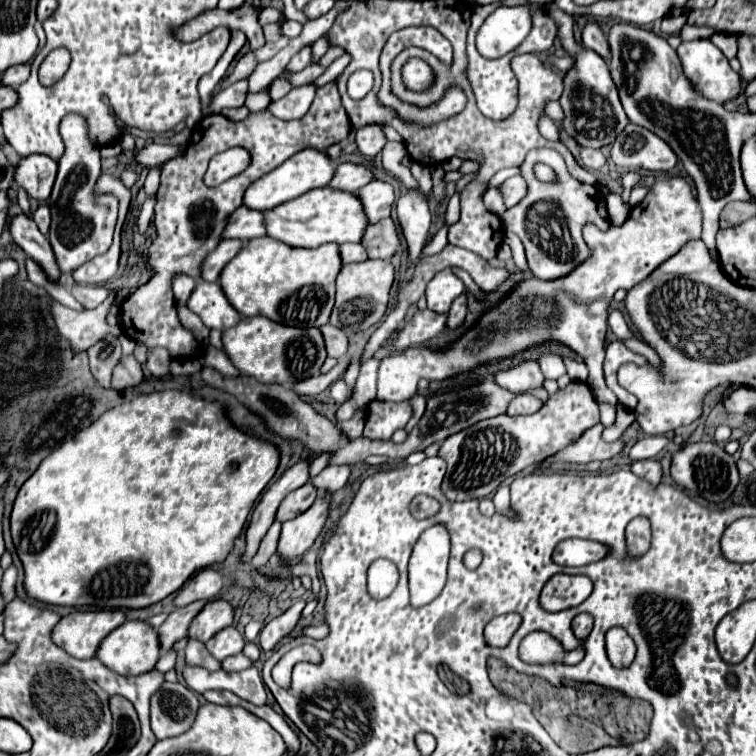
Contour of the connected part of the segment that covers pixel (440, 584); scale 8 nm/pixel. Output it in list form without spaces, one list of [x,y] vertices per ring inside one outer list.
[[[434,525],[422,533],[408,564],[411,605],[428,605],[442,593],[446,585],[448,553],[450,537],[446,537],[446,529],[442,529],[442,525]]]

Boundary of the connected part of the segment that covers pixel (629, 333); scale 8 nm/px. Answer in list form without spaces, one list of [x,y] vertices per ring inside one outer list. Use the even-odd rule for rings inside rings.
[[[620,311],[610,313],[610,317],[608,317],[608,327],[612,329],[612,333],[614,333],[618,339],[630,339],[630,337],[634,337],[634,331],[630,329],[628,321],[624,319],[624,315],[622,315]]]

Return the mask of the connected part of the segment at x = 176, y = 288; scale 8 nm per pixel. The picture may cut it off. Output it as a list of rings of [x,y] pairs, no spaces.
[[[176,275],[172,279],[172,291],[174,291],[174,297],[176,297],[178,305],[186,305],[194,285],[196,285],[196,279],[190,279],[188,275]]]

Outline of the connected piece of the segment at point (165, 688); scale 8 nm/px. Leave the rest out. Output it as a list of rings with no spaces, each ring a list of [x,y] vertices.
[[[164,683],[152,695],[152,731],[156,739],[186,733],[198,713],[196,695],[182,683]]]

